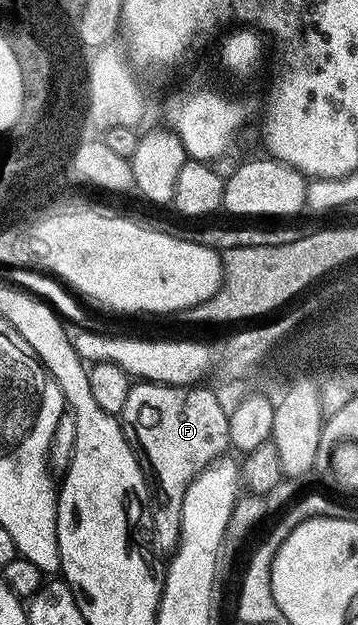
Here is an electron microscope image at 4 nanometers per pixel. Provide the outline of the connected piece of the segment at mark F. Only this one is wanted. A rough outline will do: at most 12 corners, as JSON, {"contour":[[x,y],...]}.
{"contour":[[136,382],[118,414],[154,503],[160,548],[184,491],[229,451],[204,386]]}

